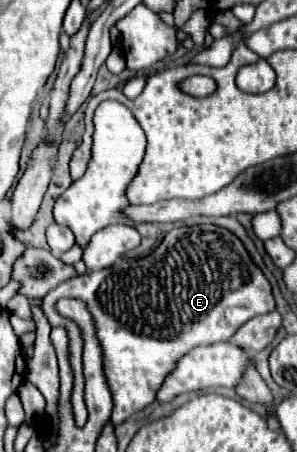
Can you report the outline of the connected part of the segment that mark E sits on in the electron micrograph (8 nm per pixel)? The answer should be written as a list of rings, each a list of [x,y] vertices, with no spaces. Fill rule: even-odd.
[[[213,224],[173,228],[145,258],[119,258],[111,268],[61,282],[43,298],[43,310],[53,328],[63,326],[71,334],[71,366],[75,368],[75,392],[71,400],[77,426],[87,422],[81,360],[83,340],[81,328],[57,312],[55,304],[59,298],[79,298],[95,316],[103,344],[105,376],[115,400],[113,426],[147,408],[165,378],[191,348],[227,342],[243,322],[275,310],[271,286],[251,262],[243,244],[229,230]]]

